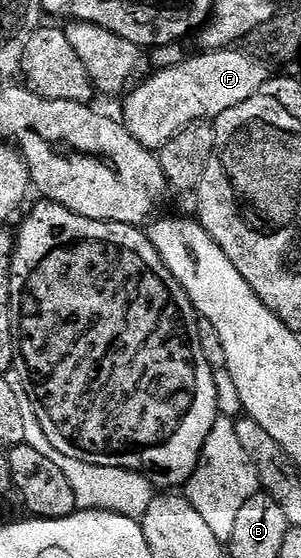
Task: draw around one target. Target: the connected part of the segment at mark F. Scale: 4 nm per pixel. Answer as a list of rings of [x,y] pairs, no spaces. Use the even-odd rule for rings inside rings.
[[[227,48],[198,52],[195,58],[188,56],[182,64],[155,70],[149,76],[147,82],[139,81],[125,95],[126,107],[120,118],[141,146],[157,152],[188,124],[219,118],[228,108],[244,104],[266,83],[268,66],[249,52],[241,54],[238,48]]]

